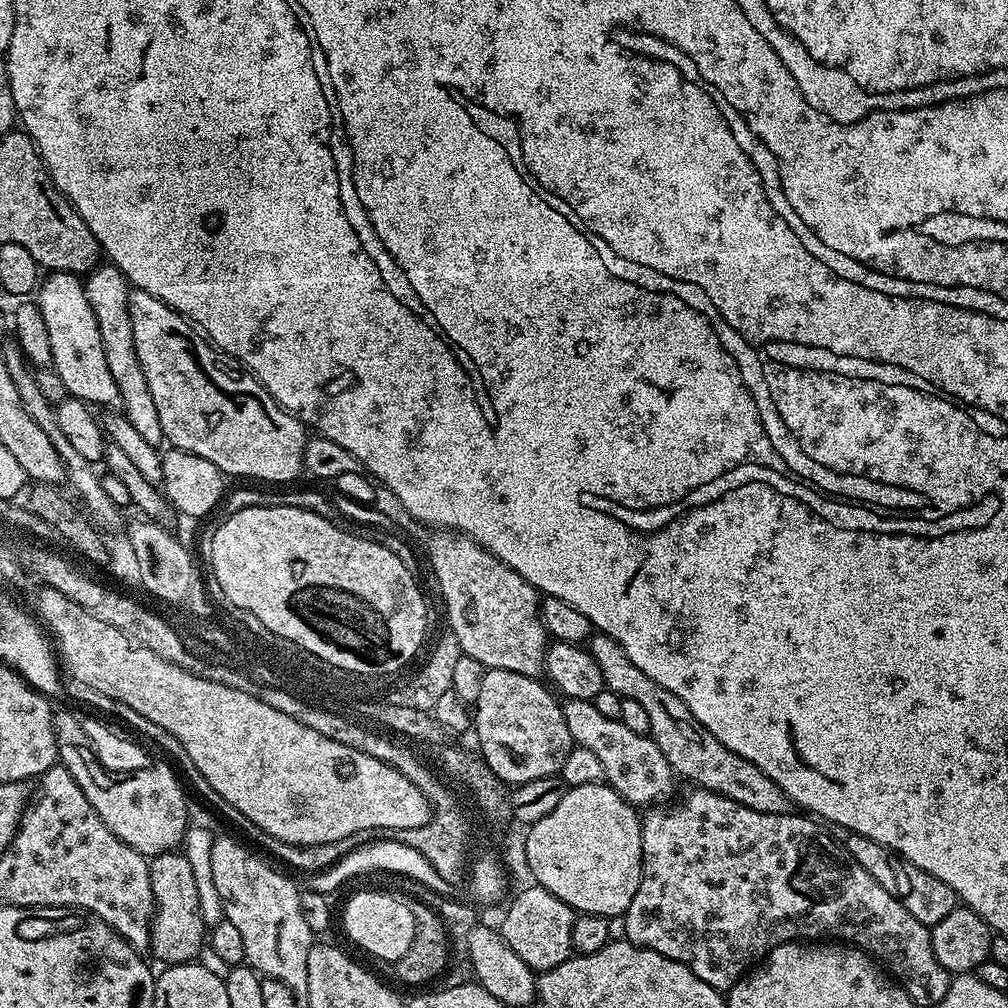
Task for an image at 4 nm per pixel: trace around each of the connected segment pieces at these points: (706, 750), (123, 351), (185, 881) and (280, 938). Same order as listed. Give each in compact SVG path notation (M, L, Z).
M596 634L588 641L586 647L591 652L594 662L598 662L598 670L602 670L604 686L614 694L618 694L621 700L634 698L634 702L640 703L646 710L646 715L650 717L651 738L658 746L658 750L662 750L666 762L677 777L685 776L686 779L693 780L691 783L697 788L717 792L750 810L758 810L762 814L785 814L789 811L790 801L774 781L766 778L766 774L762 774L762 770L758 770L754 762L746 762L746 758L734 754L734 750L726 750L726 746L722 746L722 742L718 742L718 738L714 738L714 734L710 734L710 730L706 730L706 726L702 726L702 722L698 722L698 718L690 714L690 706L686 706L686 702L682 702L678 694L670 694L666 686L658 686L654 678L642 674L642 670L638 670L638 666L630 662L630 658L624 653L618 641L603 634Z
M111 262L101 263L99 266L87 273L84 280L84 289L94 310L94 316L98 318L98 330L102 330L102 350L106 350L106 366L110 366L110 375L114 377L114 382L118 386L118 394L122 405L122 415L138 430L138 435L146 442L155 446L165 443L162 422L158 419L158 410L154 407L154 398L150 398L150 385L146 382L146 374L142 374L142 362L138 362L138 350L134 350L134 326L130 326L130 306L128 305L128 293L130 285L115 264Z
M183 851L163 852L151 857L152 893L156 899L156 915L152 917L151 955L165 960L165 965L187 964L199 957L206 944L206 925L200 913L197 883Z
M217 835L210 849L211 873L215 889L218 890L218 898L221 899L221 906L224 907L224 919L234 922L236 929L242 933L242 942L246 945L244 959L260 973L261 977L269 981L277 980L280 983L277 985L293 992L298 998L307 997L308 955L314 947L314 934L310 926L306 926L306 918L302 918L301 889L296 888L294 881L287 880L279 872L279 867L273 866L267 859L259 860L250 849L243 848L235 840L235 835L232 836Z

